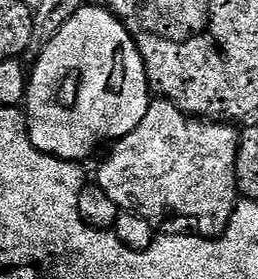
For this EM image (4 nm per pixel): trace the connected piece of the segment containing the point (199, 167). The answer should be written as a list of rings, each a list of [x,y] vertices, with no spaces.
[[[157,97],[155,100],[149,101],[146,116],[142,116],[142,124],[138,124],[138,128],[134,128],[134,132],[130,132],[125,138],[119,139],[111,147],[112,155],[105,160],[100,166],[94,178],[95,185],[102,188],[102,192],[106,192],[106,196],[110,196],[110,200],[114,200],[114,204],[118,204],[118,208],[125,214],[137,214],[147,220],[150,225],[157,231],[166,234],[198,234],[202,238],[214,238],[223,234],[224,229],[230,224],[232,214],[236,210],[238,201],[238,191],[236,189],[236,157],[238,156],[238,144],[240,143],[240,130],[235,125],[229,124],[224,120],[201,120],[195,116],[189,116],[180,110],[173,102],[169,102],[167,98]]]

